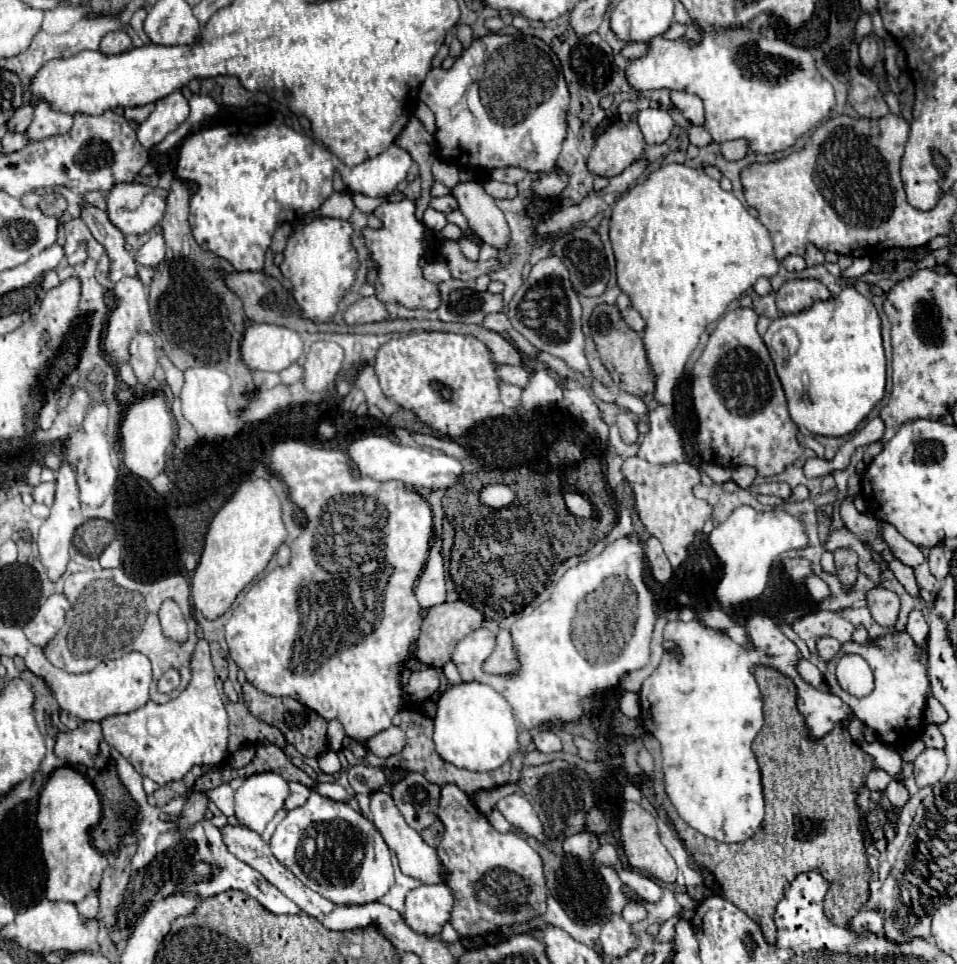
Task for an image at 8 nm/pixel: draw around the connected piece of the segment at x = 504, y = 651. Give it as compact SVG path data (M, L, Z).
M500 630L496 634L496 646L488 656L488 660L482 664L482 668L486 672L496 672L496 674L512 672L516 668L516 656L512 652L512 640L508 630Z

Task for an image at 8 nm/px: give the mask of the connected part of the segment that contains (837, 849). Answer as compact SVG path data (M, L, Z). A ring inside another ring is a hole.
M768 666L754 668L754 676L764 696L764 726L758 732L752 750L762 770L766 818L752 838L740 844L716 844L716 840L690 828L664 794L658 742L650 734L644 736L644 742L654 754L654 792L656 796L662 796L660 806L674 824L678 838L684 842L696 864L714 874L722 888L722 896L758 922L768 944L774 944L774 910L798 872L822 870L828 880L826 916L836 926L848 926L868 900L868 882L872 872L864 852L862 814L856 806L856 788L866 784L866 776L874 768L874 758L854 744L850 734L840 726L820 742L812 742L806 734L804 718L796 708L796 688L792 680ZM796 818L816 820L816 828L812 828L812 836L808 836L808 840L796 840L796 828L800 828Z

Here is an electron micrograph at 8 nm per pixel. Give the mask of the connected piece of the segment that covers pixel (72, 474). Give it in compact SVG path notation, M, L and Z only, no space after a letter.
M62 462L58 472L56 472L56 500L52 504L52 514L46 518L44 526L40 528L38 534L38 550L40 550L40 560L52 580L56 580L60 574L64 574L66 564L70 560L68 552L72 546L72 538L76 528L84 522L82 510L80 510L80 500L78 500L78 484L76 484L76 468L70 462Z

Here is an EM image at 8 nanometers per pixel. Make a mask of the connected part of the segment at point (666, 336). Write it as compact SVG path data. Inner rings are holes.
M668 164L652 172L644 184L630 188L628 194L624 194L614 204L610 240L618 260L618 286L630 296L634 310L640 312L646 324L642 340L648 352L652 376L656 376L654 400L658 402L658 408L650 412L650 432L640 442L638 456L652 464L684 462L686 454L682 448L682 438L670 424L674 386L690 354L698 346L698 338L706 326L716 322L726 312L730 302L738 300L746 290L750 290L758 278L770 278L778 272L780 264L774 258L770 234L758 218L750 216L750 212L732 192L722 190L716 180L704 174L704 170L688 168L682 164Z

